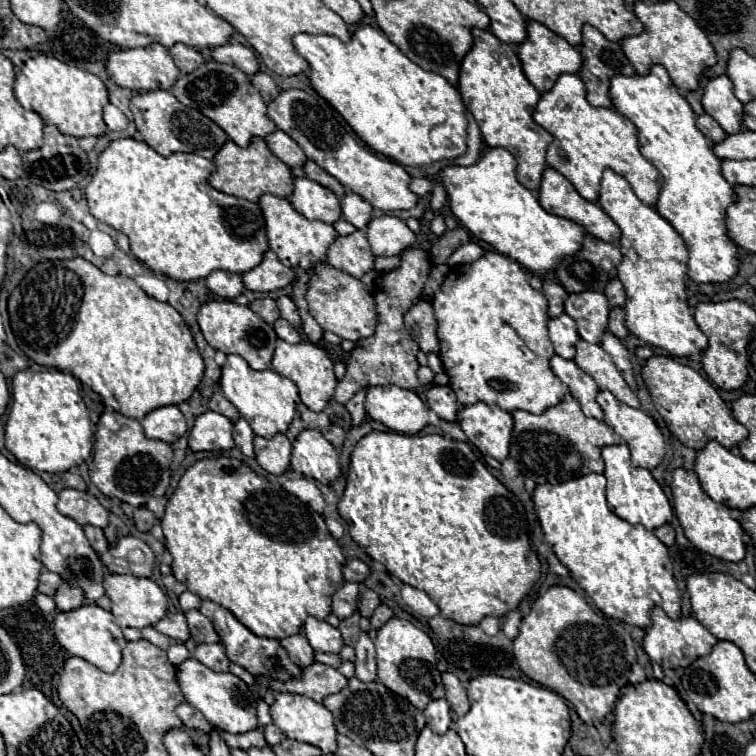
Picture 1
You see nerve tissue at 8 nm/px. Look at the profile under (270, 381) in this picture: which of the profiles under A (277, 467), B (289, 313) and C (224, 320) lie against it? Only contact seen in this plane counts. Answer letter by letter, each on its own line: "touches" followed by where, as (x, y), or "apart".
A: touches (270, 436)
B: apart
C: touches (247, 362)

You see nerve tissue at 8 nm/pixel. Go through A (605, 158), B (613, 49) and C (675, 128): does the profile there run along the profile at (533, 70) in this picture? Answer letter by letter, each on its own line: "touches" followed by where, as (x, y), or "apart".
A: touches (557, 79)
B: touches (582, 60)
C: apart

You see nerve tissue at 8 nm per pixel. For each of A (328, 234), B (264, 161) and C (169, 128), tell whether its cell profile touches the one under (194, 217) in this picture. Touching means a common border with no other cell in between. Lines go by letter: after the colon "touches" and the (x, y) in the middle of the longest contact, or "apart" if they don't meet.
A: touches (265, 225)
B: touches (225, 192)
C: touches (173, 152)

